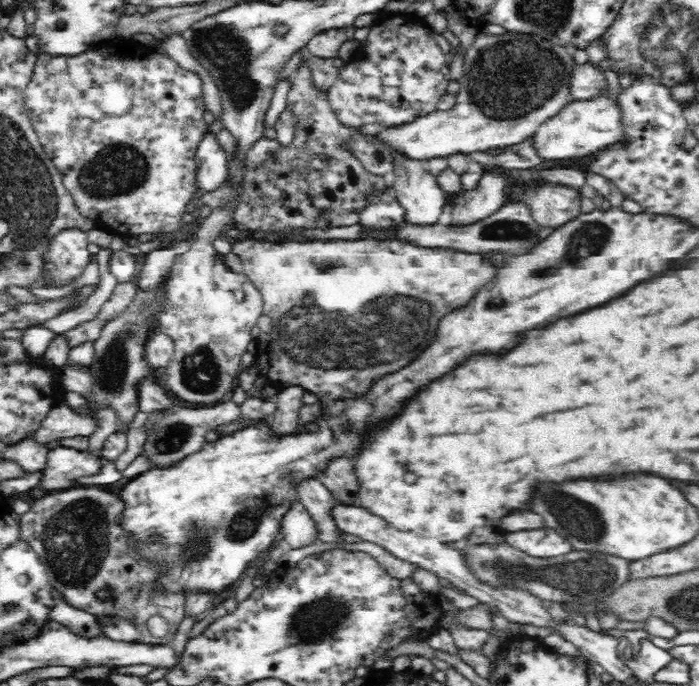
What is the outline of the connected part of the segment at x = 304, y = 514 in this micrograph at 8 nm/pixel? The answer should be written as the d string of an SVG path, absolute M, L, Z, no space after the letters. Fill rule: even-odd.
M298 499L290 502L280 520L279 538L286 540L293 549L306 547L318 539L316 522Z

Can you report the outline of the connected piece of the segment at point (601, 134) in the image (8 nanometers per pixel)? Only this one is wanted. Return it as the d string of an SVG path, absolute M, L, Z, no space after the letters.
M606 92L590 100L576 100L566 105L552 118L543 122L531 136L536 155L543 161L567 160L587 156L610 146L612 142L622 139L620 109Z

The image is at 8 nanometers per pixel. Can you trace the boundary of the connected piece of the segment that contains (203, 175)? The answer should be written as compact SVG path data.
M206 130L198 148L196 150L196 167L198 170L198 191L199 194L217 190L228 178L229 174L229 158L218 142L218 136Z

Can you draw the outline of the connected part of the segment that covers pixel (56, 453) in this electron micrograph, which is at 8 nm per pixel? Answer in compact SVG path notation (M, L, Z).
M57 446L46 452L46 464L40 470L42 479L38 488L50 492L70 489L75 480L98 474L103 465L95 451Z

